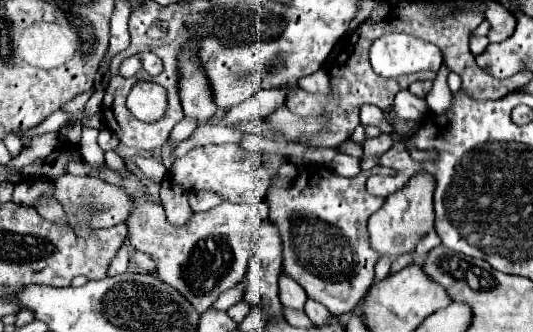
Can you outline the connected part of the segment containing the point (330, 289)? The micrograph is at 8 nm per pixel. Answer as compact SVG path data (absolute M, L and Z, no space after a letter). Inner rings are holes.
M263 154L263 166L271 172L271 186L265 196L269 204L269 220L277 226L283 242L281 272L301 284L307 298L329 308L333 316L343 316L357 306L373 284L375 264L379 260L379 254L367 240L367 220L385 200L371 196L366 181L371 175L385 174L391 169L376 166L353 178L345 178L331 168L299 166L297 176L283 186L279 182L283 160L281 154Z

